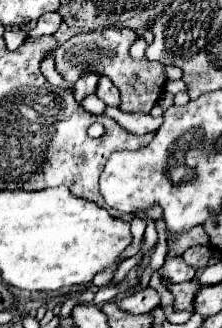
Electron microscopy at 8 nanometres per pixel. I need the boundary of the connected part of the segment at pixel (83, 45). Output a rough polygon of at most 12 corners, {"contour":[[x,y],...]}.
{"contour":[[129,28],[77,34],[55,48],[69,84],[109,76],[123,112],[155,106],[163,64],[131,60]]}

